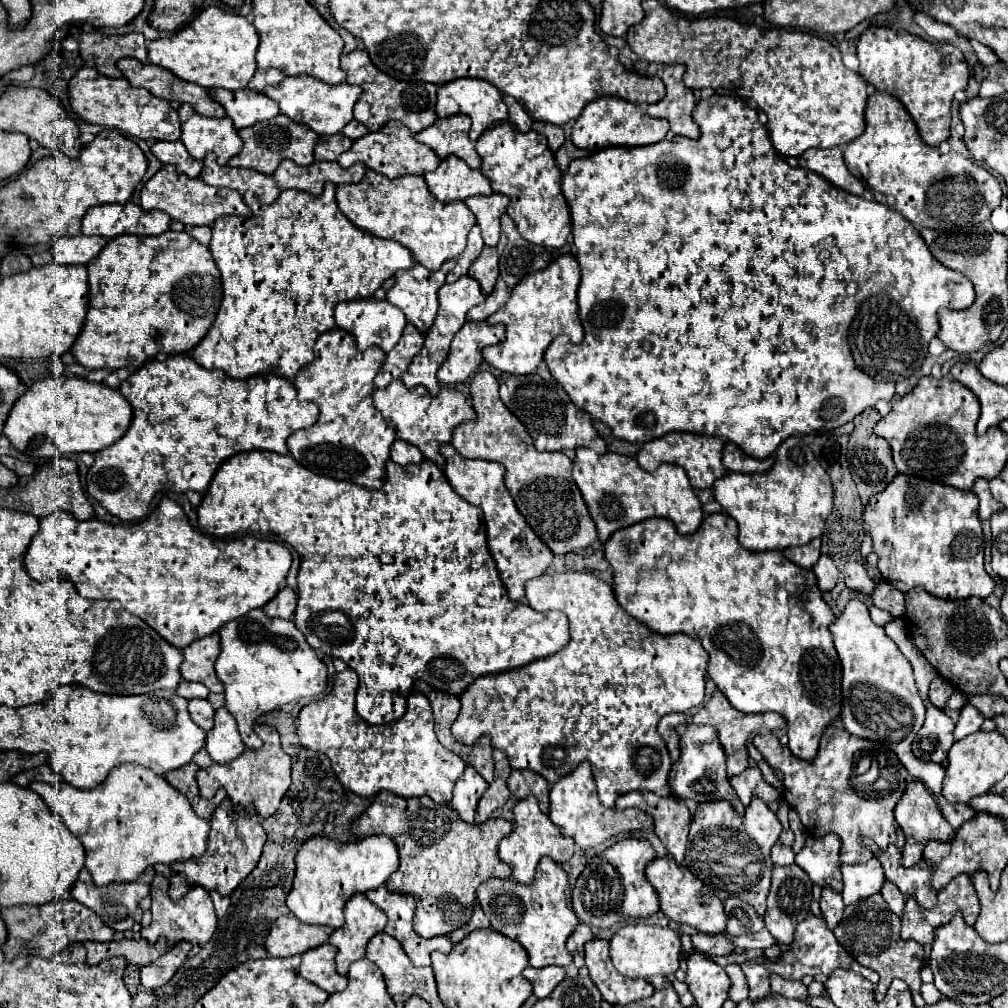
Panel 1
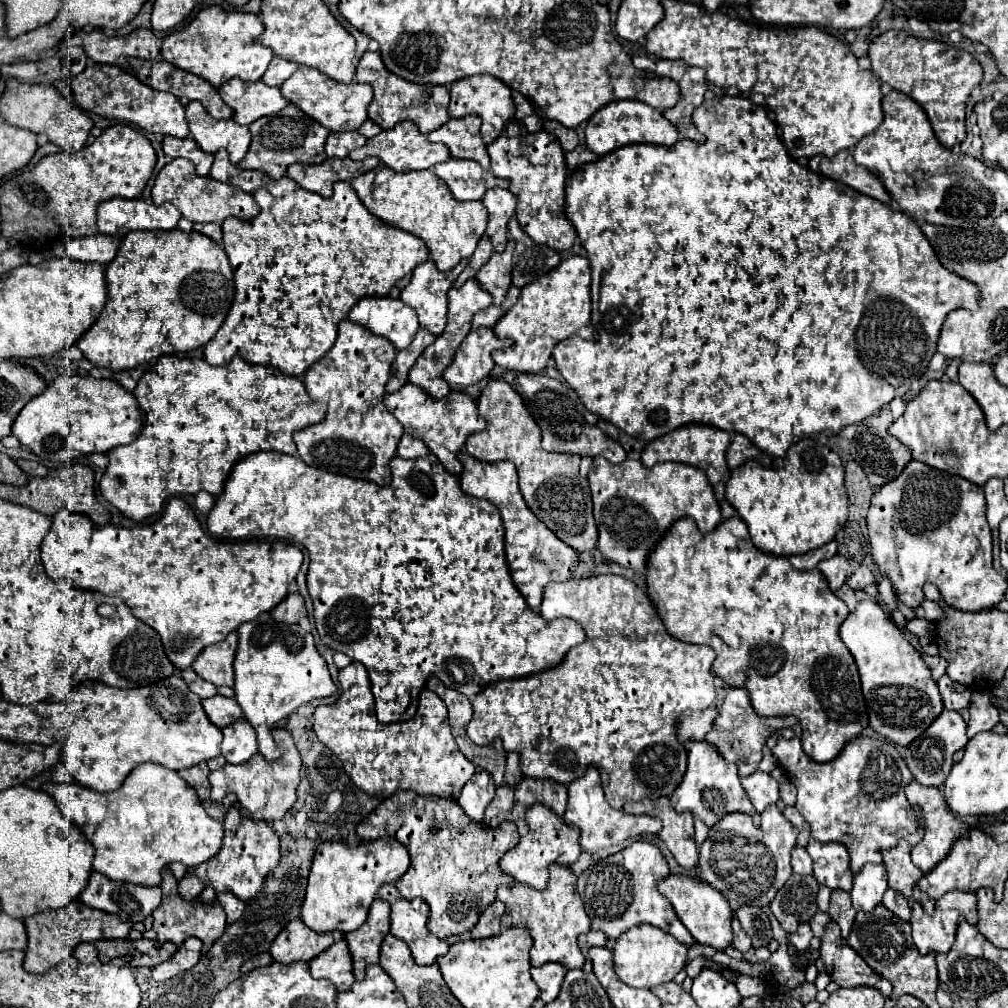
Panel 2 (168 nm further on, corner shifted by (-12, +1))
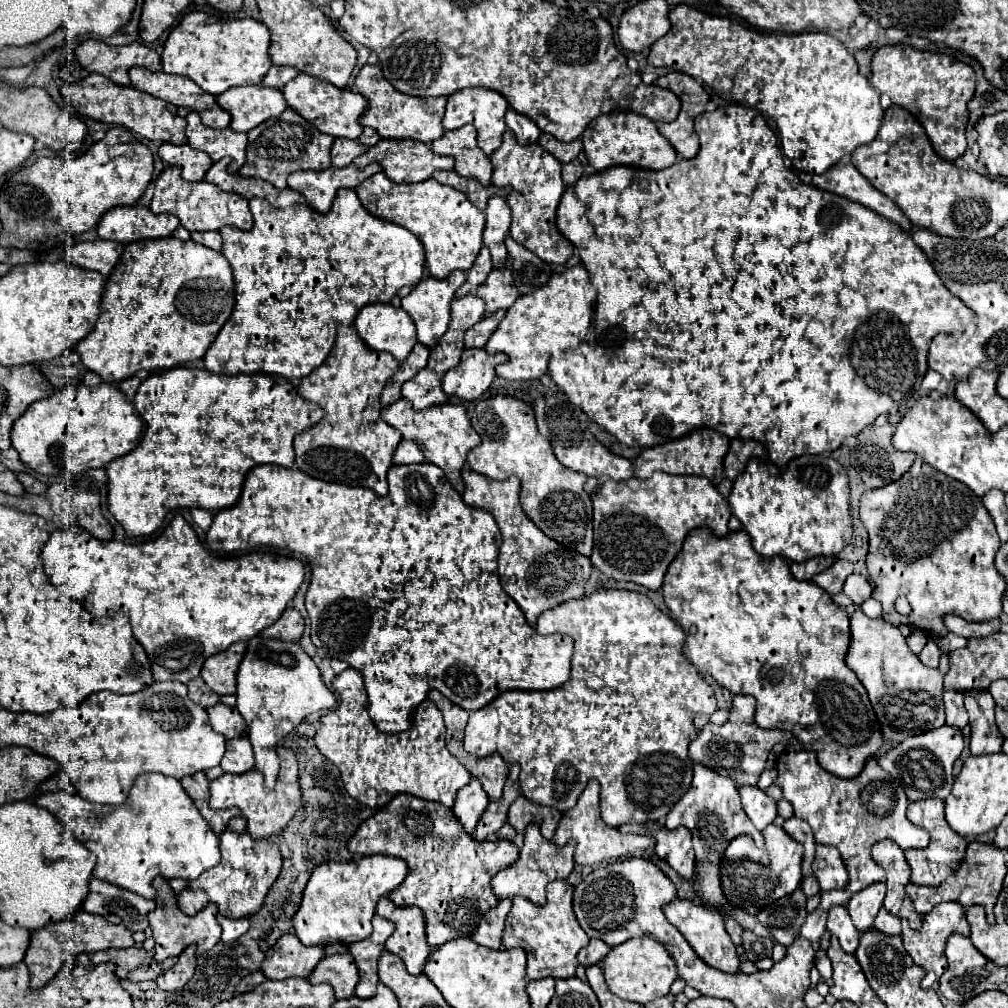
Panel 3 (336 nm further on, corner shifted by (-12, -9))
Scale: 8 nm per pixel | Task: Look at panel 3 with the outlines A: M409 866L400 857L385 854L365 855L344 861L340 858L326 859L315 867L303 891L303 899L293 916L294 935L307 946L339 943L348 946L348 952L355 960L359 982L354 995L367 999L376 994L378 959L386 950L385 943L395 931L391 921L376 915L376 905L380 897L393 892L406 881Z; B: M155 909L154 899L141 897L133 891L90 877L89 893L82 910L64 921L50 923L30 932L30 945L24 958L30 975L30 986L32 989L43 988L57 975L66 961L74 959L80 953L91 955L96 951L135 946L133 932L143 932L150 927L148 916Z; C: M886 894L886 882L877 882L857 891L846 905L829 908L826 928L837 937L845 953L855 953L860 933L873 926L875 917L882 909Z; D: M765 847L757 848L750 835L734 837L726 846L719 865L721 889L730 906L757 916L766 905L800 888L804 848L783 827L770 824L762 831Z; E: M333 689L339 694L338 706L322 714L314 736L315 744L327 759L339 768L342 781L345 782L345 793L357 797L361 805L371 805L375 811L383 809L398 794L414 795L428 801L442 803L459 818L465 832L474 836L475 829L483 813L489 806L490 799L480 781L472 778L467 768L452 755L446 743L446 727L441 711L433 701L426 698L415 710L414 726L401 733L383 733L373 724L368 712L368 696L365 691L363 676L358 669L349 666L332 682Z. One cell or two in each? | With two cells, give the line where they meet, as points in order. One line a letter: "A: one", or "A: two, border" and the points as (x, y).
A: two, border (375, 913), (371, 919), (371, 931), (369, 934), (365, 938), (348, 944)
B: two, border (82, 910), (103, 916), (115, 924), (121, 924), (132, 932)
C: two, border (846, 905), (852, 924), (860, 932)
D: one
E: two, border (471, 777), (469, 782), (456, 793), (452, 808)

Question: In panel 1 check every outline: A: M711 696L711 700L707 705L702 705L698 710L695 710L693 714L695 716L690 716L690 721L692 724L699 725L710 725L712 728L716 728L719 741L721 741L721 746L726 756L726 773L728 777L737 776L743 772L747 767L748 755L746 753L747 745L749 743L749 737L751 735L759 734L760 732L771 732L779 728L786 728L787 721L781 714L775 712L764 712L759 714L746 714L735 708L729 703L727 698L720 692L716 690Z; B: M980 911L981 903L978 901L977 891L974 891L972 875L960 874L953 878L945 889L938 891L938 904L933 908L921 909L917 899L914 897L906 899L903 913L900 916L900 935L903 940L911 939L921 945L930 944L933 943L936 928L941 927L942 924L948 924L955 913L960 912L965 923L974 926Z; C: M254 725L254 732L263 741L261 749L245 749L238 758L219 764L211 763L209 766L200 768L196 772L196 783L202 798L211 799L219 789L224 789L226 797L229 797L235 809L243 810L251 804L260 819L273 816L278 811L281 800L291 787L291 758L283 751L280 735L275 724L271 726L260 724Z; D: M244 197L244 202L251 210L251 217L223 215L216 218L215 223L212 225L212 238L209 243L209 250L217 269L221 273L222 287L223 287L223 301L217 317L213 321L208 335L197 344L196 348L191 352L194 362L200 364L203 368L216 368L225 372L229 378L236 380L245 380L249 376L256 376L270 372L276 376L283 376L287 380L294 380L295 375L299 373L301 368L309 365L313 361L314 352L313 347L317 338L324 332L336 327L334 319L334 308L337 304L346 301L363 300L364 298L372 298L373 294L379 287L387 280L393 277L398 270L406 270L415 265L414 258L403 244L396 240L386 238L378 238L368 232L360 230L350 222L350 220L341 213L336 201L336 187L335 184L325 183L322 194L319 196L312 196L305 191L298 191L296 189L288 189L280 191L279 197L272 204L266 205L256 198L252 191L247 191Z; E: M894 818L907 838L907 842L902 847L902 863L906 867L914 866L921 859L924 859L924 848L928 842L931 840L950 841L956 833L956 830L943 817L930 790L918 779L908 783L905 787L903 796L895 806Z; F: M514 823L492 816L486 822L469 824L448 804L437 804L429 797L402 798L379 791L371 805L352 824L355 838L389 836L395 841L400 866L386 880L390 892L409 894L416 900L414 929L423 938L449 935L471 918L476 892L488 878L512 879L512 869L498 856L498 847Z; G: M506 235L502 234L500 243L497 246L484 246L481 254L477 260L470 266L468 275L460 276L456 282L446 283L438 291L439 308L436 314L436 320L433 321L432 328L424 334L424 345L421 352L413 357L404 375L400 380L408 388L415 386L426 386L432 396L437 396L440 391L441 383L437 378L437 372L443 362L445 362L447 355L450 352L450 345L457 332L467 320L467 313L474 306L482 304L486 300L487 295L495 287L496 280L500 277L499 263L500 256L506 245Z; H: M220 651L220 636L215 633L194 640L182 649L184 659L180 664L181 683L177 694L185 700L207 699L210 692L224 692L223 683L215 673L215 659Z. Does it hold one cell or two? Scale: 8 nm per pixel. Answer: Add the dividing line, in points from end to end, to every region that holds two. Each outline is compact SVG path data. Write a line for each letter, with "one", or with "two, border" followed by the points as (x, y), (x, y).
A: one
B: one
C: one
D: one
E: one
F: one
G: two, border (468, 274), (477, 282), (486, 296)
H: two, border (181, 679), (202, 683), (210, 691)

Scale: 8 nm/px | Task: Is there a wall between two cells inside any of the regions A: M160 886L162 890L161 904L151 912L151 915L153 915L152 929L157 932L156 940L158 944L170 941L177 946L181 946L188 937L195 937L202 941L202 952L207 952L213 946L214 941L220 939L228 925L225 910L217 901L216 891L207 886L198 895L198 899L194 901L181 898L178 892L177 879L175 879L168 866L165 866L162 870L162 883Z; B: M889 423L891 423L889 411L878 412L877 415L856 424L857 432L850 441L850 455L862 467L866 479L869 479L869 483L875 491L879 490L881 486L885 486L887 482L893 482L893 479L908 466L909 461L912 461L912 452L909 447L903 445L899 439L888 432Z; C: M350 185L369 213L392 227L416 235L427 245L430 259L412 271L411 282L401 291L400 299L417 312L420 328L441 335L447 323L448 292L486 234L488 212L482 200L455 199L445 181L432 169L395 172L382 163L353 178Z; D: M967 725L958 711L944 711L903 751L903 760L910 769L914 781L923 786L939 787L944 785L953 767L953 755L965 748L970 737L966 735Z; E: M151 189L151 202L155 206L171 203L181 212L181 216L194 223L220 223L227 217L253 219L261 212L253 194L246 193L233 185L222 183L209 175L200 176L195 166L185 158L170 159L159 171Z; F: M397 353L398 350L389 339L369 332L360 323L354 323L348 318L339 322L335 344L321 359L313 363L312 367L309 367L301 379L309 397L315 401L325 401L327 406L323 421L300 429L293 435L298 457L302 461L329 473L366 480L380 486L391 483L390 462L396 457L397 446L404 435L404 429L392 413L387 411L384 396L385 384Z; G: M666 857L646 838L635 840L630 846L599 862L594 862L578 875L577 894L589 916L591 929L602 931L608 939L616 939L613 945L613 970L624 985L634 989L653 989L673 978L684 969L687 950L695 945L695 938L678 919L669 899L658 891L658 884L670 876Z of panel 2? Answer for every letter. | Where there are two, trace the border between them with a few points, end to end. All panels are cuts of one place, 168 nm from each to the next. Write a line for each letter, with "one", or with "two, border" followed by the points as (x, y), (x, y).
A: one
B: one
C: two, border (430, 258), (441, 270), (449, 270), (462, 258), (467, 258)
D: one
E: one
F: one
G: two, border (616, 939), (631, 926), (647, 923), (669, 932), (688, 947)

